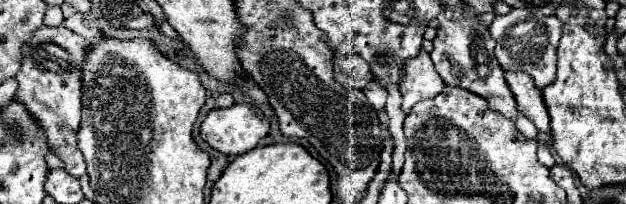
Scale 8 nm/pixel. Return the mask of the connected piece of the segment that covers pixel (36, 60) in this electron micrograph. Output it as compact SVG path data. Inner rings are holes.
M42 26L32 38L24 44L24 60L20 66L16 100L24 102L38 124L46 130L48 144L58 158L64 162L64 170L72 176L82 176L86 172L86 162L82 152L76 146L76 132L80 126L80 72L84 66L84 54L88 50L88 42L64 28L64 26Z

